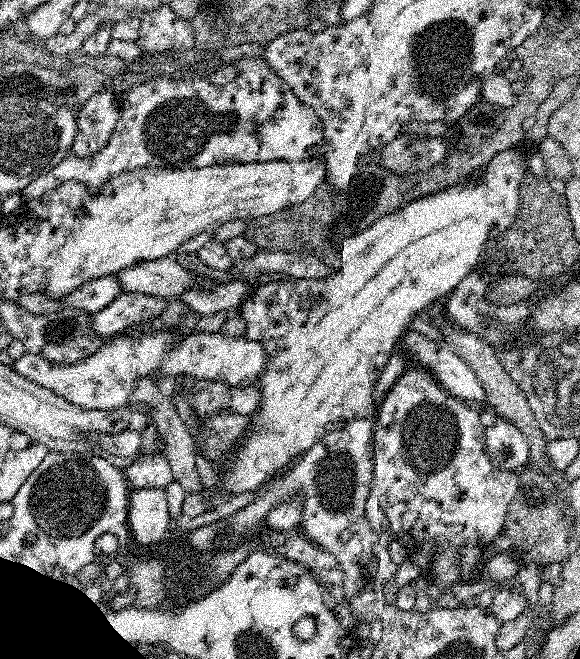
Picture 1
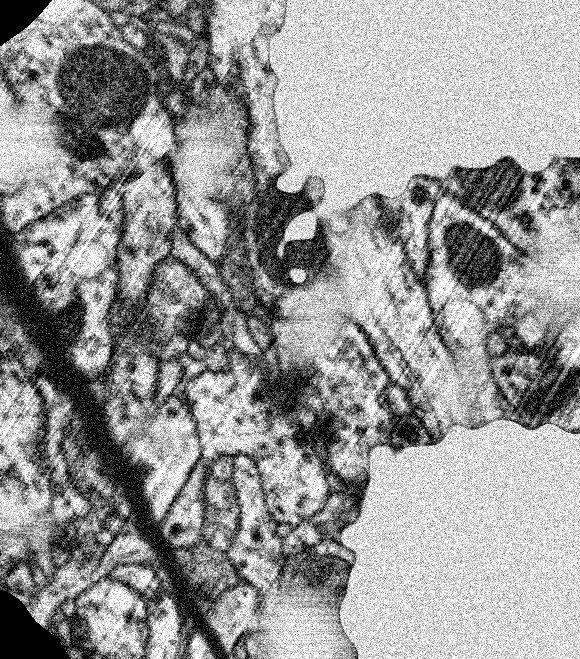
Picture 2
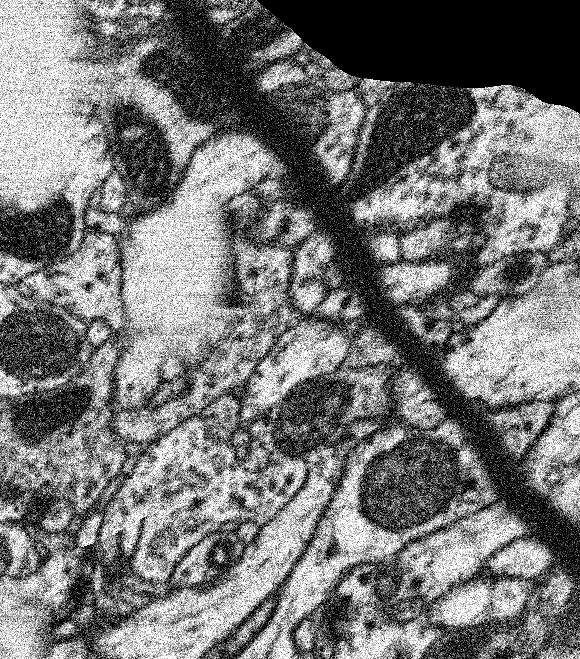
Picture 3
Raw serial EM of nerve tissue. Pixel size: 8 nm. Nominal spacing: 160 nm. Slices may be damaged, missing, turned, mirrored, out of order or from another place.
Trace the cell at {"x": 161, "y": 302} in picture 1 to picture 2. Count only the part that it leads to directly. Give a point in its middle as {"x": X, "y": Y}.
{"x": 256, "y": 553}

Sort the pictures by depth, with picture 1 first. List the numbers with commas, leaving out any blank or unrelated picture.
1, 2, 3

